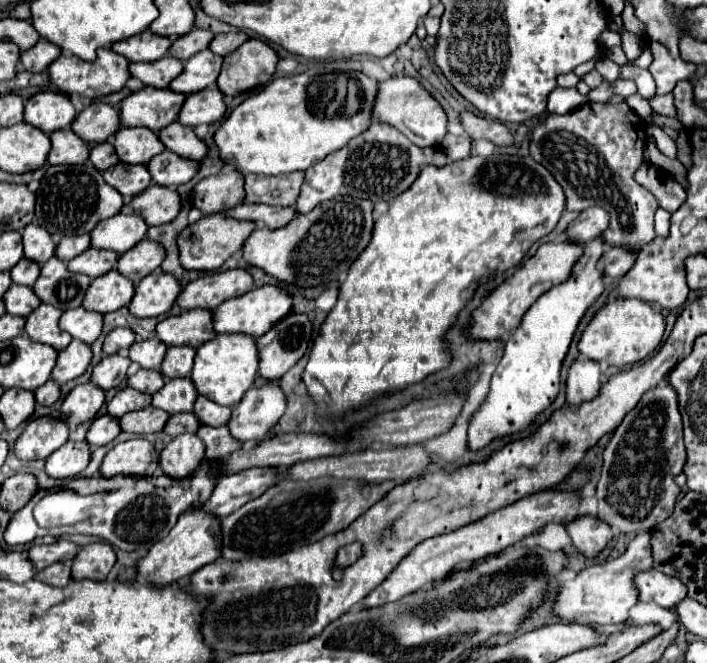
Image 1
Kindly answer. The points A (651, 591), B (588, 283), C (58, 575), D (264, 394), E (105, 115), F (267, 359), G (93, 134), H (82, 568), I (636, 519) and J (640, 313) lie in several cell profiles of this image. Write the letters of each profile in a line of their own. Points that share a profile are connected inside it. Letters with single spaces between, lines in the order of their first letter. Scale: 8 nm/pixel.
A
B
C
D
E G
F
H
I
J

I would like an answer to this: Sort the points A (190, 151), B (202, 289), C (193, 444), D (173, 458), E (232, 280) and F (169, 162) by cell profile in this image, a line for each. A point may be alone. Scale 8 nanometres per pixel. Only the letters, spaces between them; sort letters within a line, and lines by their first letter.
A
B E
C D
F

